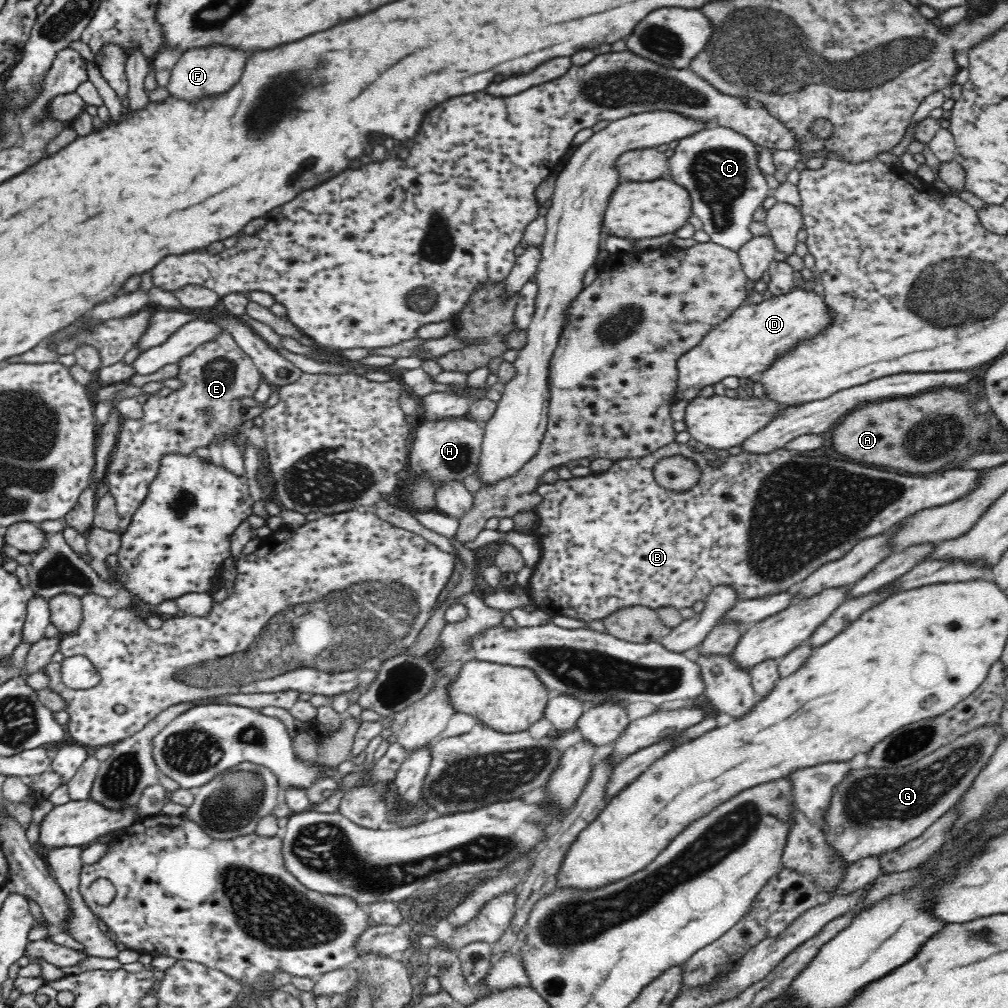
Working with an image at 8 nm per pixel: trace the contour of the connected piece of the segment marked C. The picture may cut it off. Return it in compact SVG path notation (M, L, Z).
M712 126L710 129L698 130L686 138L681 138L674 155L668 159L670 177L686 190L692 197L693 213L703 222L704 232L708 233L710 242L737 252L744 244L752 240L750 223L756 208L772 193L764 173L758 167L759 152L756 144L746 136L724 127Z

